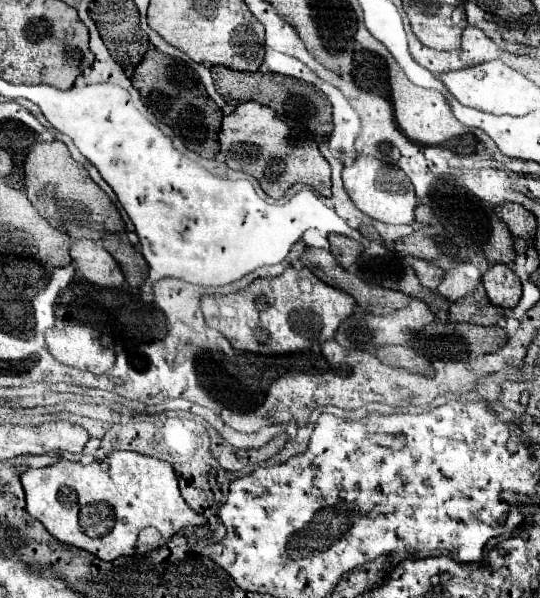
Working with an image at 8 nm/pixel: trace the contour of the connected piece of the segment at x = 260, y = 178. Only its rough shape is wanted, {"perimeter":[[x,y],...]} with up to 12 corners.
{"perimeter":[[255,102],[223,118],[233,170],[271,198],[293,184],[331,194],[331,168],[313,144],[291,144],[279,114]]}

